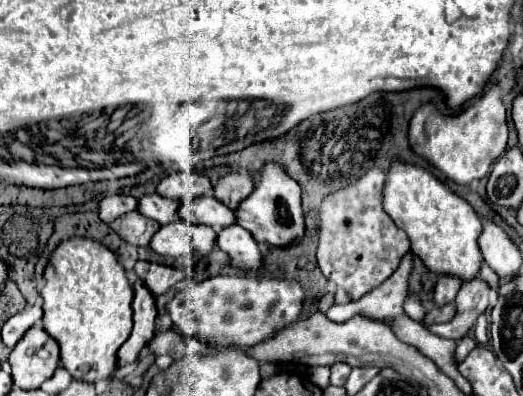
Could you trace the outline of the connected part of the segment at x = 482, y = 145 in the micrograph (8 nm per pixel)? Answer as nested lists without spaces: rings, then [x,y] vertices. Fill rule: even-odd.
[[[494,83],[456,115],[438,115],[432,103],[422,103],[410,119],[410,147],[460,185],[484,177],[490,171],[490,165],[504,153],[506,141],[506,107],[502,103],[502,91]]]

